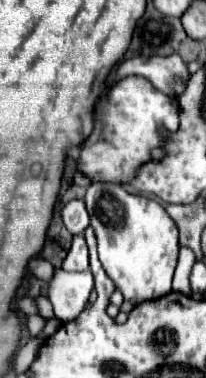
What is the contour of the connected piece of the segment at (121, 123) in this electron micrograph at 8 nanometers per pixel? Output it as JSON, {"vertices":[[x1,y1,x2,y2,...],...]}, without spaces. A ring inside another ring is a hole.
{"vertices":[[126,77,122,81,118,81,112,87,112,97,104,97,98,105,96,105,96,121,102,123,102,137,92,137,82,145,80,151,80,159,78,159,78,169,90,179,90,181,108,181,108,183,128,183,136,171,150,161,150,151,154,147,160,145,160,137,158,137,158,127,164,125,166,129,176,131,178,129,178,111,180,107,176,105,174,109,174,99,168,99,168,95,164,95,162,91,156,91,152,87,152,83,148,83,148,79,144,77]]}

